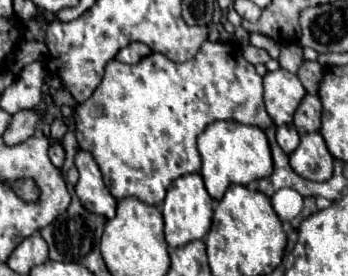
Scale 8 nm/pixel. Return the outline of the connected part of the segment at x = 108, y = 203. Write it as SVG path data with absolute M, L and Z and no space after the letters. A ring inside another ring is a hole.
M80 150L76 154L76 168L80 172L80 178L74 186L76 196L80 198L82 206L86 206L86 210L90 210L92 214L98 216L106 216L108 220L114 218L116 214L116 198L108 192L104 180L102 180L102 172L98 168L98 164L94 162L90 152Z

